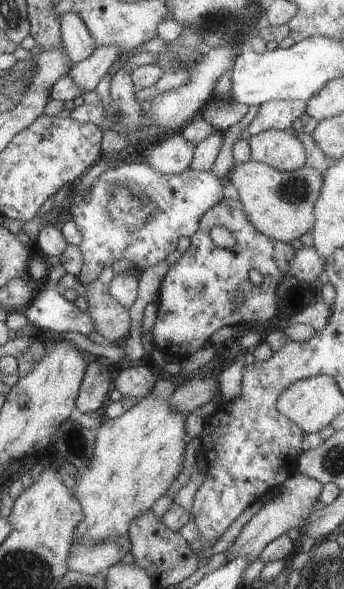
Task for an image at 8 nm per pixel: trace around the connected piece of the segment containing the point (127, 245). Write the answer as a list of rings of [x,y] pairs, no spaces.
[[[124,163],[120,164],[116,168],[108,168],[104,171],[98,180],[93,183],[93,185],[88,190],[77,190],[77,193],[72,199],[72,203],[67,207],[66,210],[70,211],[70,219],[76,223],[76,227],[83,234],[83,240],[81,241],[78,249],[81,251],[83,265],[81,272],[76,276],[78,281],[83,286],[92,283],[99,275],[99,273],[105,267],[112,267],[115,260],[128,260],[132,262],[135,266],[139,266],[142,271],[148,269],[149,267],[154,267],[157,263],[162,260],[166,260],[166,257],[172,253],[177,247],[177,242],[180,237],[192,237],[199,225],[199,220],[204,215],[205,211],[208,211],[212,206],[220,203],[224,199],[224,178],[218,178],[214,176],[212,171],[210,172],[199,172],[198,170],[185,169],[182,173],[177,174],[163,174],[158,170],[150,167],[150,164],[146,163]]]

